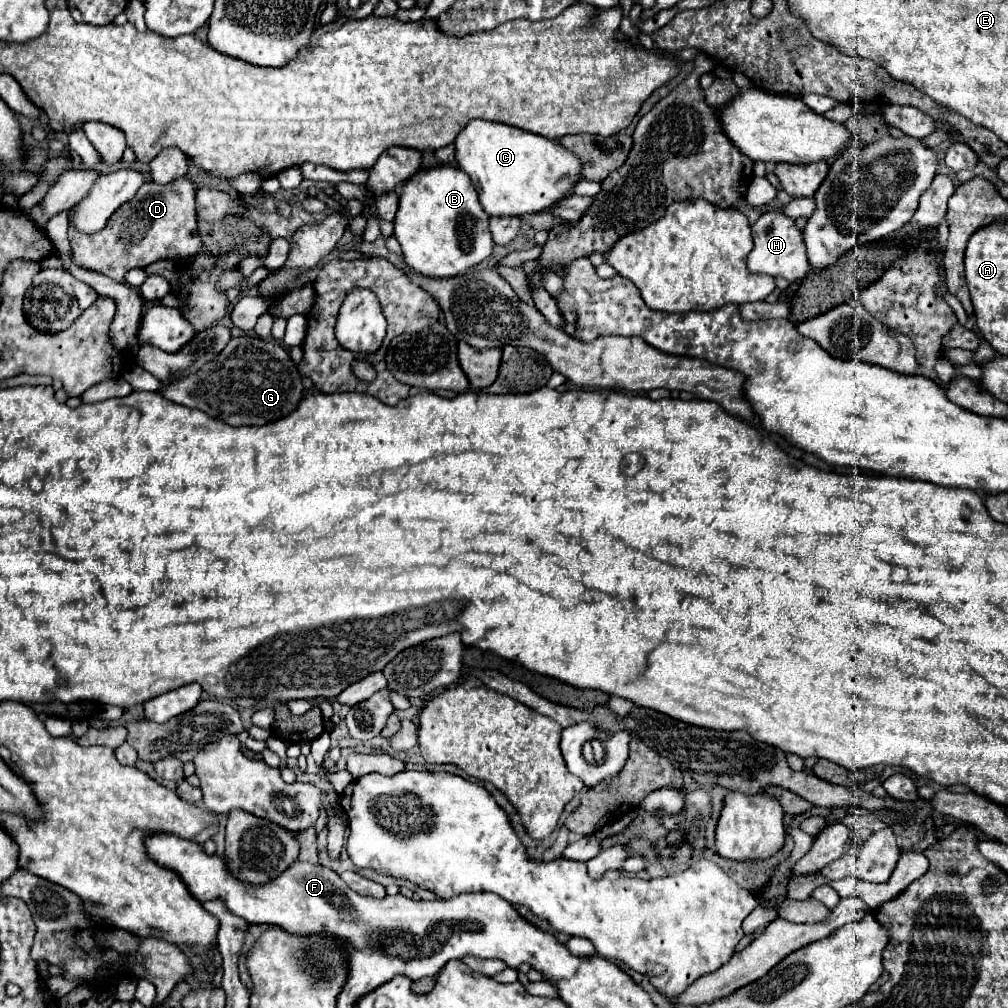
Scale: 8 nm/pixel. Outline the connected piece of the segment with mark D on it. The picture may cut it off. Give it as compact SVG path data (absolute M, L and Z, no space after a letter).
M186 175L166 185L146 181L130 201L126 201L124 205L120 205L120 209L114 211L102 231L80 233L74 225L68 227L72 261L82 269L122 281L124 275L134 267L142 269L160 259L172 259L180 263L182 259L194 257L204 247L200 235L196 233L198 227L194 195L196 183L190 181Z

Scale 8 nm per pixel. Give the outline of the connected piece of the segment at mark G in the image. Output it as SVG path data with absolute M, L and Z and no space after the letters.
M234 337L228 347L198 373L170 383L162 395L174 403L200 409L232 427L266 425L290 415L304 399L304 383L288 351L276 341Z

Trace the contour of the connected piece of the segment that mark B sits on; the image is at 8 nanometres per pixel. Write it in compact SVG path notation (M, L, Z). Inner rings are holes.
M436 167L418 171L406 181L394 219L394 237L416 273L438 279L456 277L492 255L494 241L488 221L468 175L454 167Z

